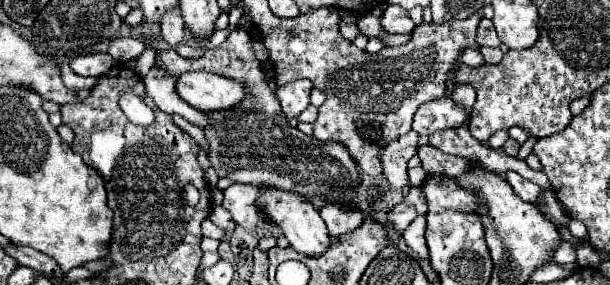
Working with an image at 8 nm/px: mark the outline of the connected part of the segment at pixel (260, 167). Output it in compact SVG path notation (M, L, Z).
M236 26L224 44L214 50L206 50L204 56L188 60L178 56L176 50L160 50L156 66L179 76L190 70L206 70L238 80L246 88L246 98L228 110L212 110L208 114L208 126L202 128L210 144L210 164L218 176L228 176L234 182L254 186L274 186L278 190L298 192L306 198L326 196L330 190L346 190L358 186L358 166L348 154L342 142L318 142L314 136L302 134L292 128L280 102L270 88L268 78L262 72L262 62L256 60L252 40L244 26Z

